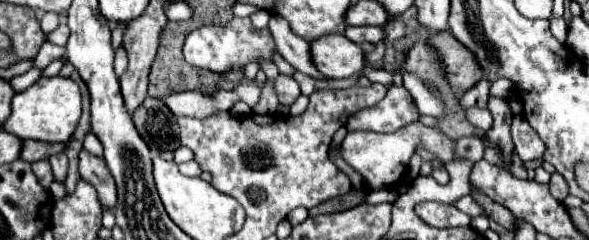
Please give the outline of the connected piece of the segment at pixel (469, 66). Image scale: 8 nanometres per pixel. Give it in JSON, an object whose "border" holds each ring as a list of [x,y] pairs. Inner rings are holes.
{"border":[[[448,30],[434,32],[430,44],[440,52],[442,62],[446,64],[446,74],[454,90],[468,90],[484,78],[484,70],[478,64],[476,56],[460,44]]]}

